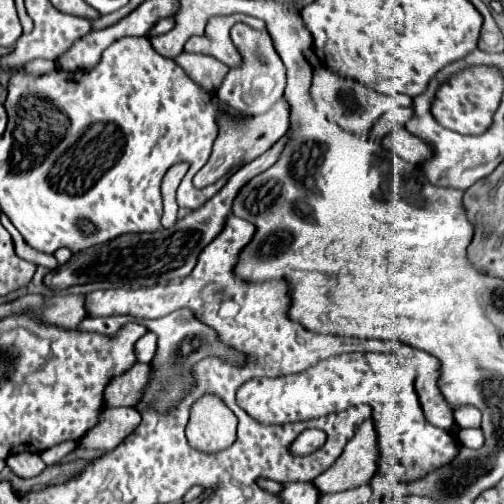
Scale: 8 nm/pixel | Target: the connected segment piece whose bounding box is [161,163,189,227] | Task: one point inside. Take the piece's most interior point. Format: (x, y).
(171, 181)

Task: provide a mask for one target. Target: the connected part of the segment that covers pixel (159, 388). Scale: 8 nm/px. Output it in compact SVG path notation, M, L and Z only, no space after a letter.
M189 309L176 310L159 320L143 320L142 324L153 331L158 340L155 359L151 359L149 363L149 383L143 389L143 395L135 409L143 413L149 407L157 413L167 413L191 391L191 369L195 367L195 363L209 355L229 355L229 349L221 345L217 341L217 335L211 333L211 329L199 319L195 319Z

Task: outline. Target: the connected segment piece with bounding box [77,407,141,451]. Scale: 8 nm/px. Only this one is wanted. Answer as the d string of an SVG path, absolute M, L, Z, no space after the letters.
M105 407L99 413L95 427L91 427L81 439L77 449L101 449L107 451L109 447L117 447L123 435L131 433L139 425L141 417L133 409L125 407Z

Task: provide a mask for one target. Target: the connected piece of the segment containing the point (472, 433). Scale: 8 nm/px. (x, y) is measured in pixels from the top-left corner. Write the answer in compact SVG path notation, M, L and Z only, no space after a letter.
M461 429L457 439L461 441L461 445L469 447L469 449L477 449L483 445L483 433L481 429Z

